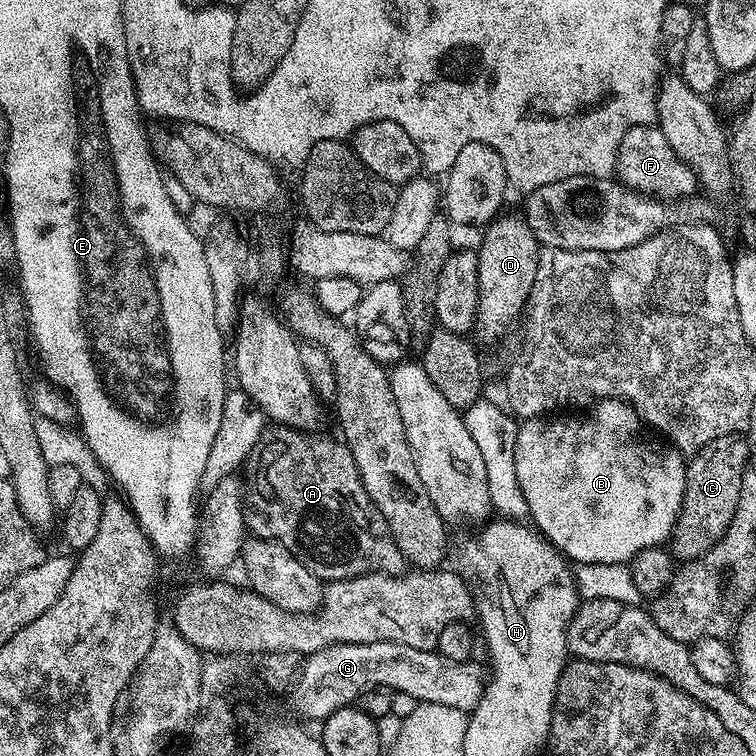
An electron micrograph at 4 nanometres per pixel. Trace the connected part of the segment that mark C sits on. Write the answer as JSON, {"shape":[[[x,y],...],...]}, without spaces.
{"shape":[[[729,434],[714,438],[714,442],[699,448],[687,461],[684,497],[670,537],[670,551],[677,561],[687,562],[705,556],[726,534],[746,482],[744,468],[748,464],[750,445],[741,436]]]}

